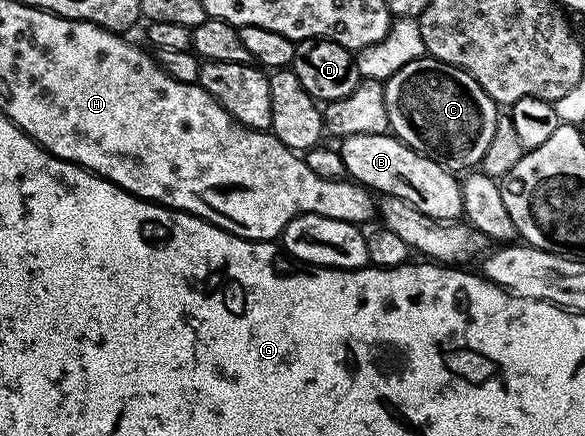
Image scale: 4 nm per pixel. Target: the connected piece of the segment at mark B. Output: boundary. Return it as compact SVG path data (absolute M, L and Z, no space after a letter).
M355 134L340 141L339 151L346 173L356 183L377 194L394 196L430 218L453 222L463 213L461 180L439 162L409 148L392 134Z

